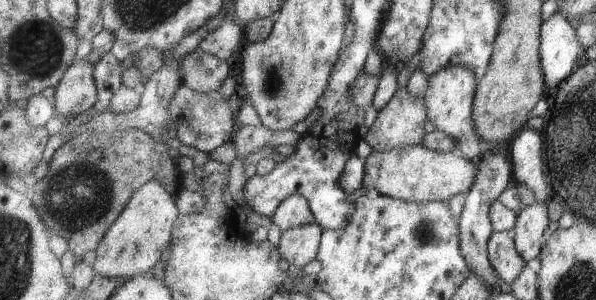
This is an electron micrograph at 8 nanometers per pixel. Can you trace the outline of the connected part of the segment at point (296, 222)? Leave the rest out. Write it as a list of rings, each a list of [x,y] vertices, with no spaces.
[[[294,194],[280,204],[276,214],[272,216],[272,222],[282,232],[306,224],[313,224],[316,222],[316,218],[311,212],[310,204],[306,198]]]

